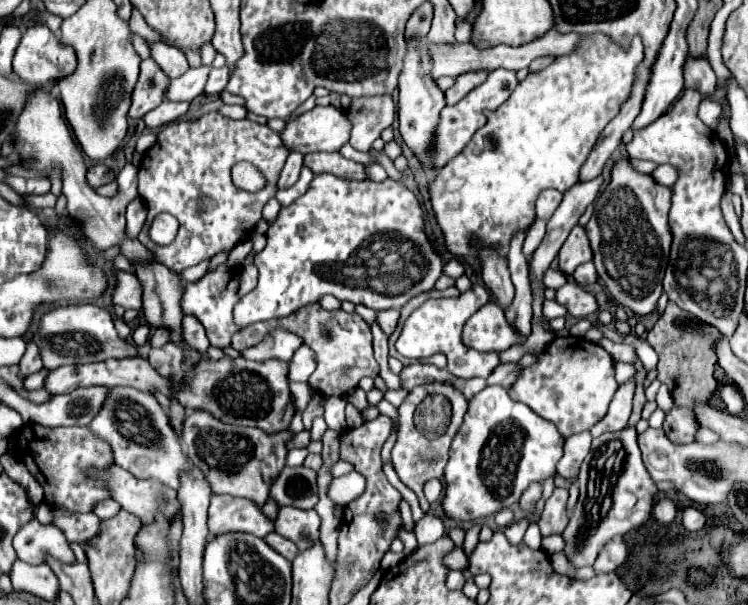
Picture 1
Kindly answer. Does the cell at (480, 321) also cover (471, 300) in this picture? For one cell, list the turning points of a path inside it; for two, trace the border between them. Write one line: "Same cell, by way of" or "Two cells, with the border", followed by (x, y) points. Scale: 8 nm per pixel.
Two cells, with the border (492, 301), (481, 306), (471, 317), (468, 317), (462, 331), (462, 341), (464, 345), (476, 351), (498, 353)

